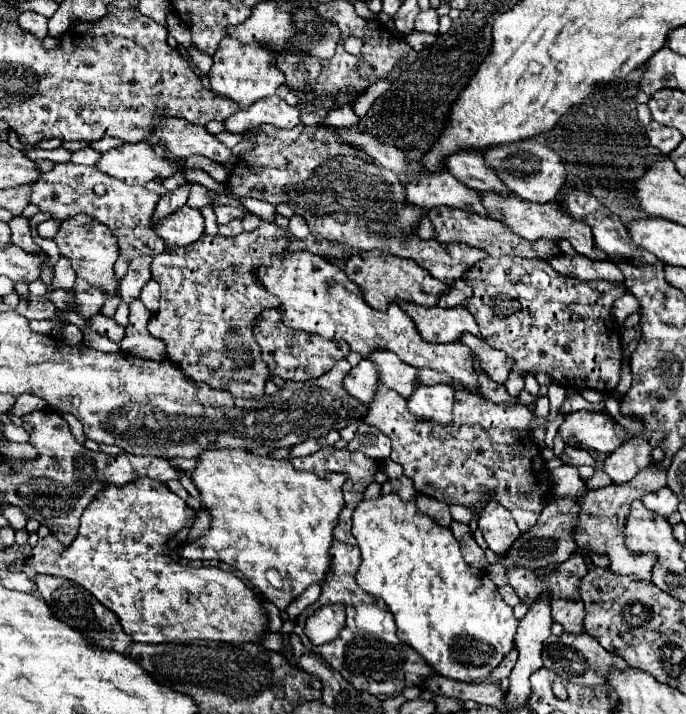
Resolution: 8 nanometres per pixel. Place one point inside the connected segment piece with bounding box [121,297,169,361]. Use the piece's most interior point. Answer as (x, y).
(137, 341)

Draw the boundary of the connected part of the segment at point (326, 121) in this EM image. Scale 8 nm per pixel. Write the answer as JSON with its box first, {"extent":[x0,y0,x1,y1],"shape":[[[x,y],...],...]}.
{"extent":[322,105,360,128],"shape":[[[344,105],[330,110],[322,120],[322,125],[339,128],[360,124],[359,117],[355,114],[352,105]]]}

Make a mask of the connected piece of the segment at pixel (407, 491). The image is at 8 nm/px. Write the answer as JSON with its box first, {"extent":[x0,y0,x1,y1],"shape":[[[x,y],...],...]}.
{"extent":[383,477,415,501],"shape":[[[399,477],[399,479],[389,479],[385,485],[383,485],[383,495],[387,493],[397,493],[403,501],[413,501],[415,499],[415,487],[413,487],[413,481],[409,477]]]}

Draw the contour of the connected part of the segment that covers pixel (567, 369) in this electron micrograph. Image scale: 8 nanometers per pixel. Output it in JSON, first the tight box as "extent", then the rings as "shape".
{"extent":[463,255,627,397],"shape":[[[513,255],[485,257],[481,263],[475,263],[464,274],[464,279],[475,280],[473,297],[463,303],[469,311],[473,311],[475,321],[481,329],[481,337],[499,349],[509,349],[509,357],[513,359],[513,371],[505,381],[507,391],[517,397],[525,387],[525,373],[543,371],[553,383],[563,385],[565,389],[595,389],[601,393],[613,393],[619,381],[619,365],[621,365],[621,329],[611,313],[611,305],[617,297],[627,293],[621,283],[605,283],[601,279],[593,283],[585,283],[573,277],[565,277],[551,269],[541,259],[517,259]]]}

